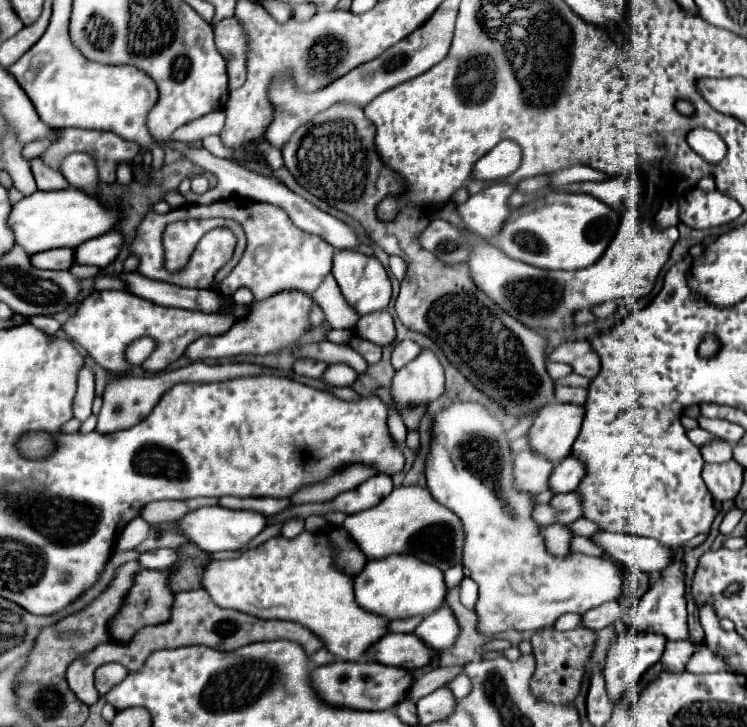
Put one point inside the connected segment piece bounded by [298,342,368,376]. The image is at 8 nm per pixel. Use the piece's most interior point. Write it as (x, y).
(326, 351)

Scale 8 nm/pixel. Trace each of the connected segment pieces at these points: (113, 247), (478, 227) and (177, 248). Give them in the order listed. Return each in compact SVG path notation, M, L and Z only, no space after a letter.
M118 230L92 238L76 248L76 264L92 264L98 268L106 268L116 260L122 244L124 244L124 236Z
M498 182L470 196L464 204L460 204L466 226L470 230L476 230L484 238L496 238L512 212L512 208L508 206L512 192L512 186Z
M210 218L210 219L189 219L180 220L180 222L174 222L166 228L164 232L164 250L166 250L166 268L168 270L180 270L190 254L194 252L196 244L200 242L200 238L210 232L212 228L218 228L218 226L228 226L236 238L238 238L238 246L236 246L236 252L232 256L232 260L216 272L214 276L214 282L222 282L224 276L238 264L244 248L246 248L246 236L244 236L244 230L242 226L236 222L236 220L230 220L230 218Z

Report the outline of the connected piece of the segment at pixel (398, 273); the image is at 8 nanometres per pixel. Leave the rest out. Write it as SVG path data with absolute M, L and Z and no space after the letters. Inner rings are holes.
M390 256L390 270L398 280L404 280L408 272L408 264L400 256Z

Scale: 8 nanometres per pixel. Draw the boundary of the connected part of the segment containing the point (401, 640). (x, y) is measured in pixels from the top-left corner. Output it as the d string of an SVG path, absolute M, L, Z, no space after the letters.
M386 634L368 650L368 654L380 664L398 666L404 670L424 668L436 656L436 652L416 634Z

